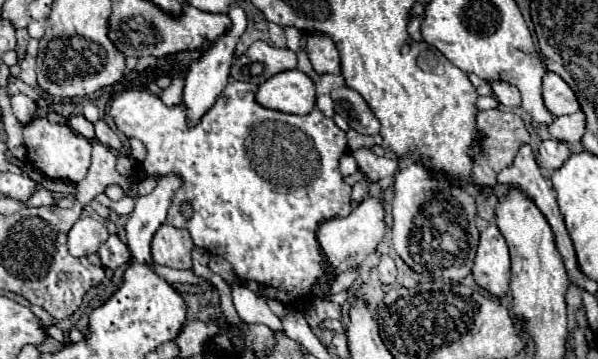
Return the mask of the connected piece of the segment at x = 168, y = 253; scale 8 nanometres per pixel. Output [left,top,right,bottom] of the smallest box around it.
[151,223,193,269]

